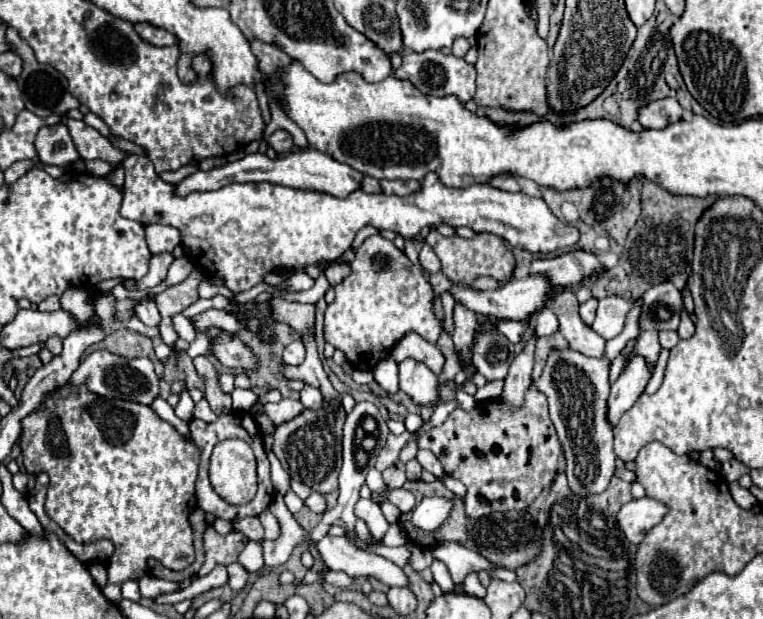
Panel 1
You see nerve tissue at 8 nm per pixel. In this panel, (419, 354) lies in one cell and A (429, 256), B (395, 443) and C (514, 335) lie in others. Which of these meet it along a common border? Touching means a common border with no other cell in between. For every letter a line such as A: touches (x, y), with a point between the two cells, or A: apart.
A: apart
B: apart
C: apart

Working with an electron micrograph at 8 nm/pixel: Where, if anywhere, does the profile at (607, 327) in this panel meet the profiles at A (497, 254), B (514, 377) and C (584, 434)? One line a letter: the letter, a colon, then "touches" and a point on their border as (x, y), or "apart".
A: apart
B: apart
C: touches (623, 323)

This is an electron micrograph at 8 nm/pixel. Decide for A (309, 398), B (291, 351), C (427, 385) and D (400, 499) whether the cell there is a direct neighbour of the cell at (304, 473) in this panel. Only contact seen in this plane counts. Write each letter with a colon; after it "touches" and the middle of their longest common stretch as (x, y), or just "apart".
A: touches (320, 393)
B: touches (293, 365)
C: apart
D: apart

